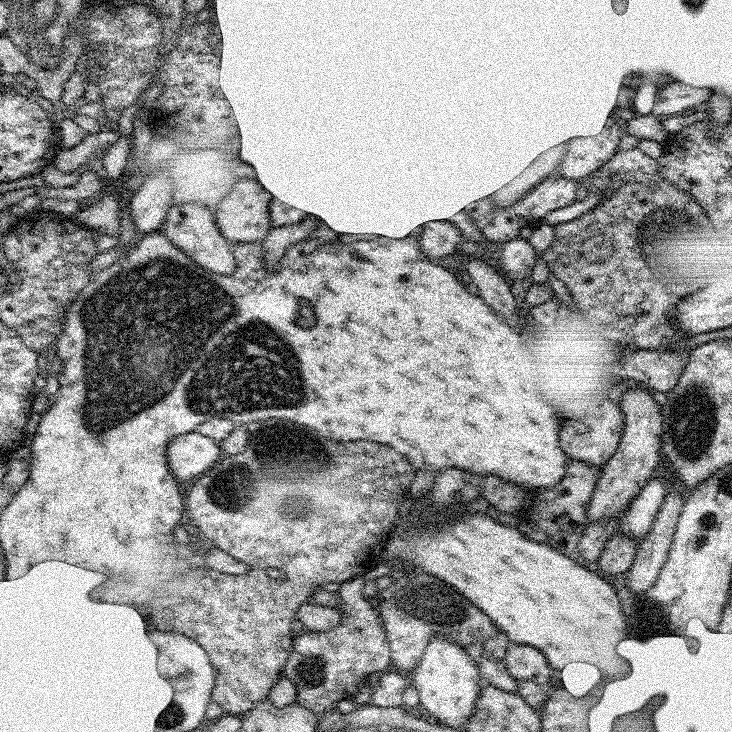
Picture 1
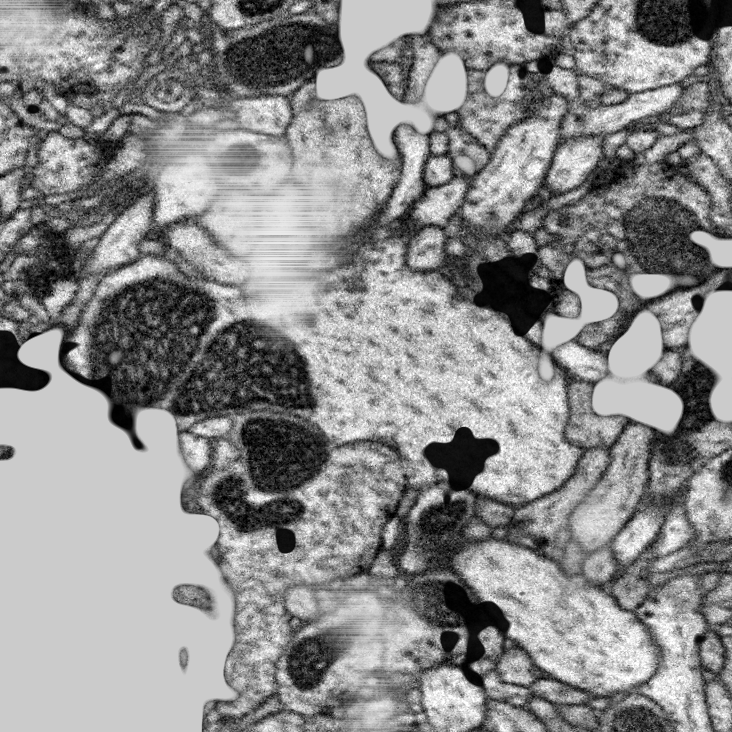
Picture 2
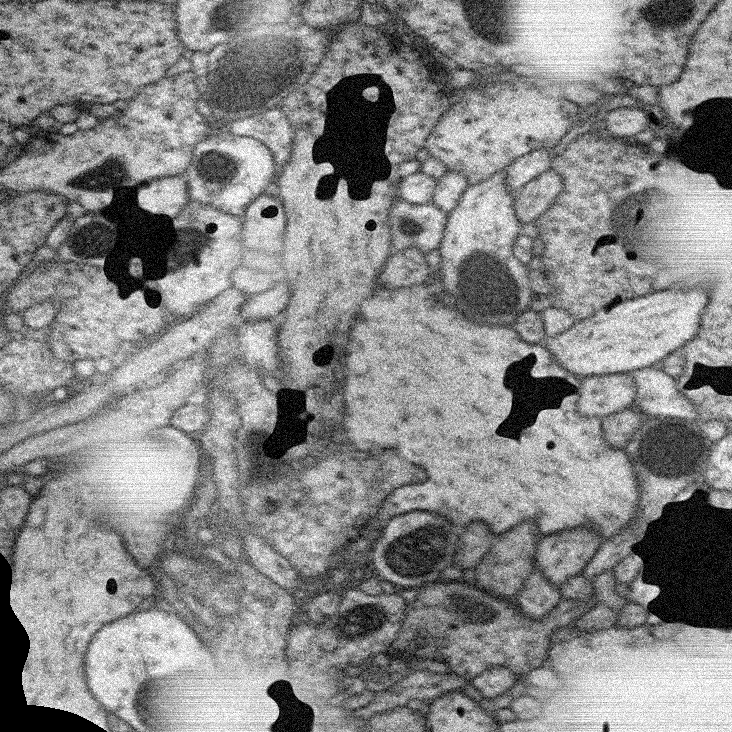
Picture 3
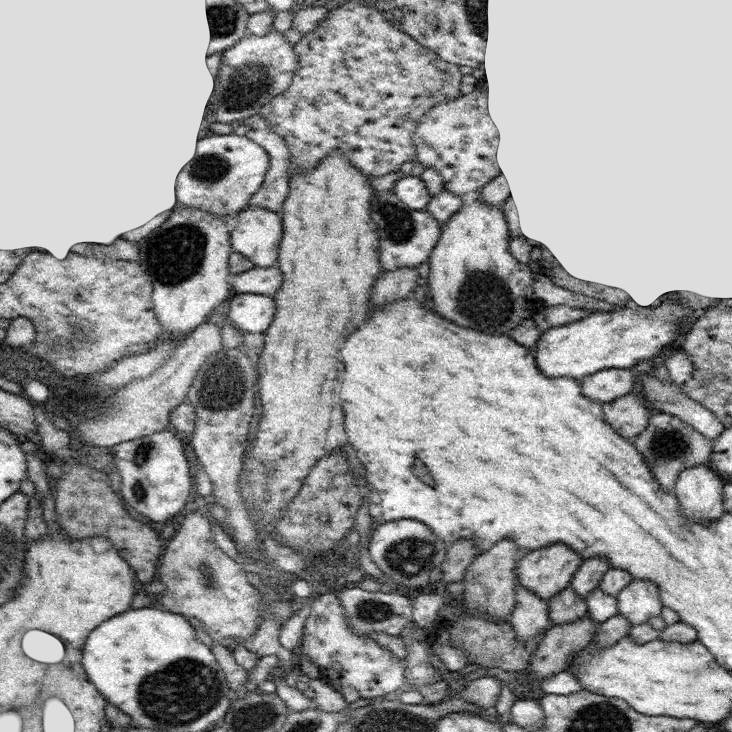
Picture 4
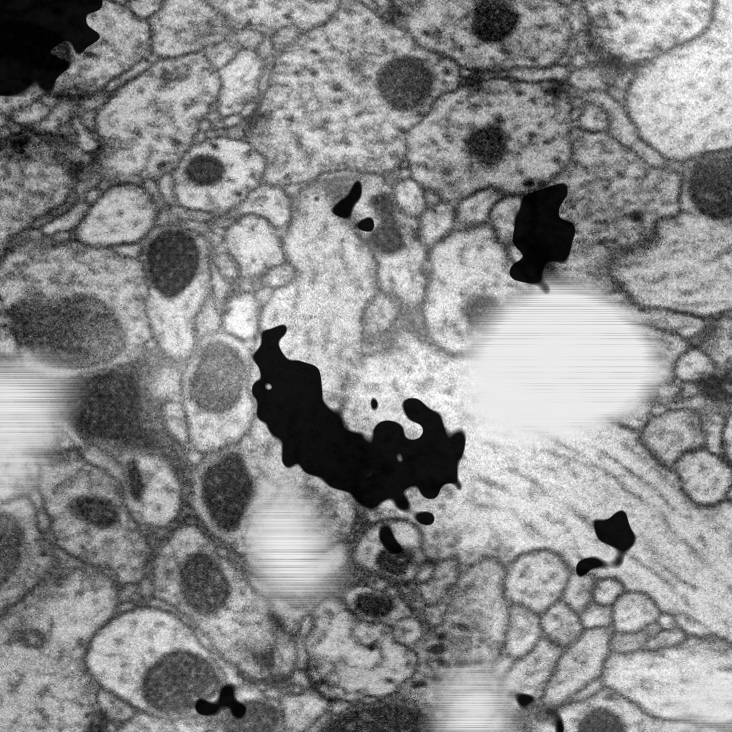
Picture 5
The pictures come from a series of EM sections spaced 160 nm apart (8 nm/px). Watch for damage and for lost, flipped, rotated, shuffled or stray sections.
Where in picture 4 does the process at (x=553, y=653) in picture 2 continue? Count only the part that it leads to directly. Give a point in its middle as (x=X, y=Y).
(x=660, y=677)

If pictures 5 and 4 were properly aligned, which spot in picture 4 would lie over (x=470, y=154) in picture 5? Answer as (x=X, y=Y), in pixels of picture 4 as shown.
(x=470, y=154)

